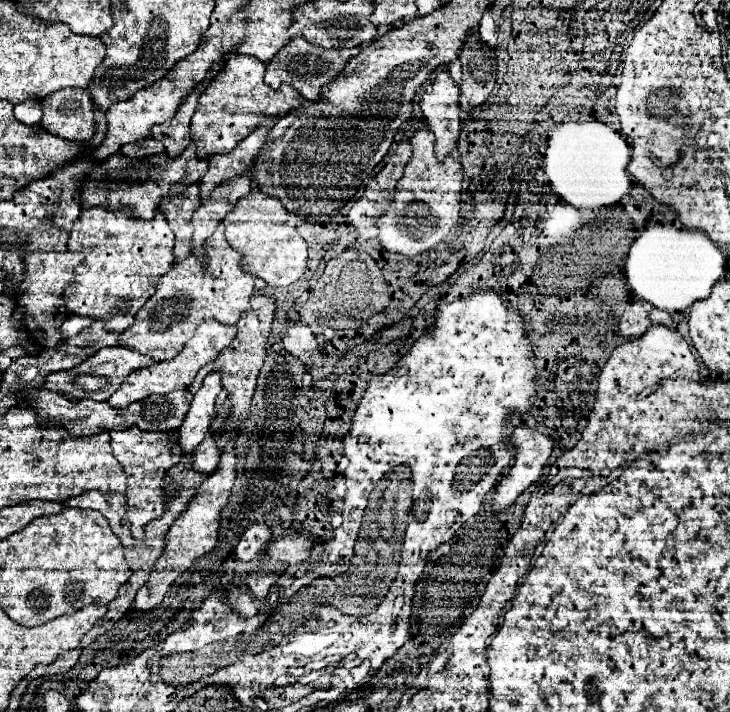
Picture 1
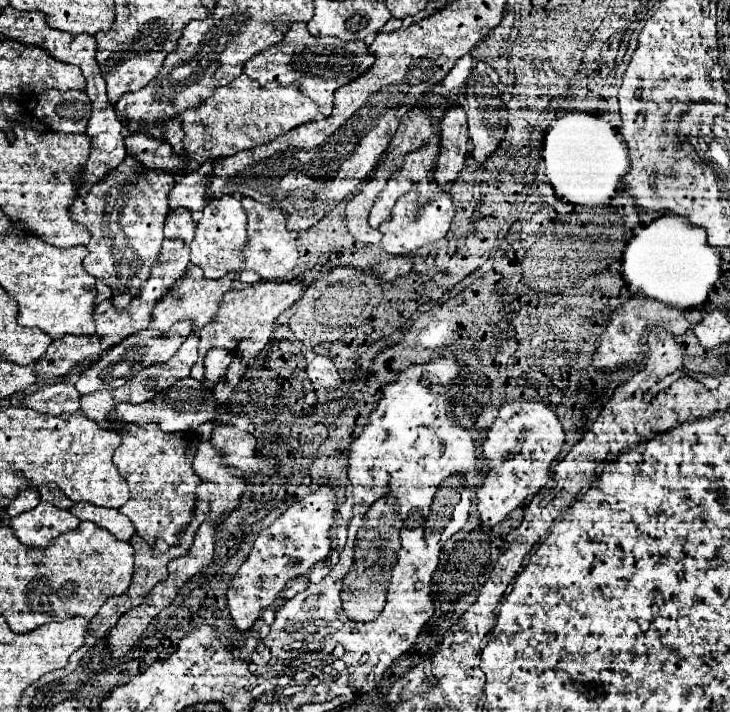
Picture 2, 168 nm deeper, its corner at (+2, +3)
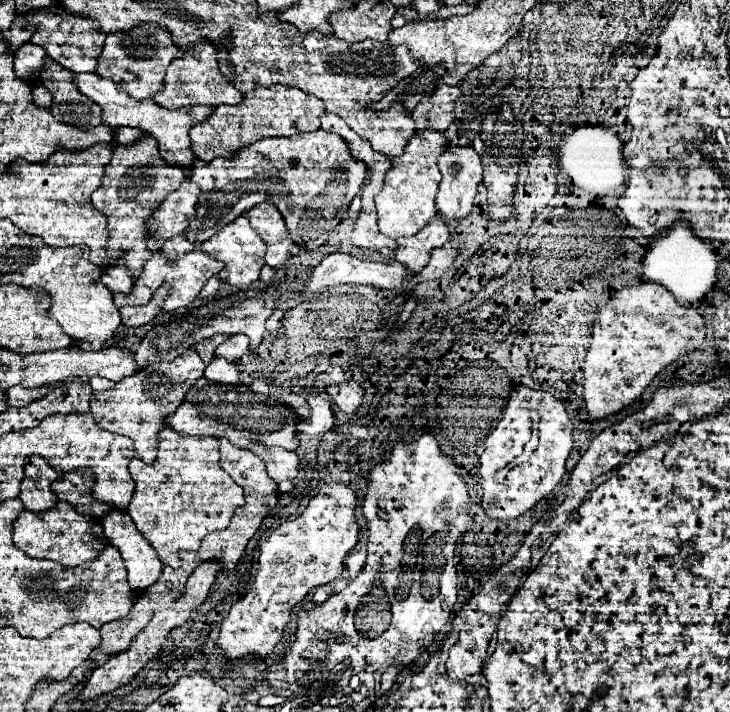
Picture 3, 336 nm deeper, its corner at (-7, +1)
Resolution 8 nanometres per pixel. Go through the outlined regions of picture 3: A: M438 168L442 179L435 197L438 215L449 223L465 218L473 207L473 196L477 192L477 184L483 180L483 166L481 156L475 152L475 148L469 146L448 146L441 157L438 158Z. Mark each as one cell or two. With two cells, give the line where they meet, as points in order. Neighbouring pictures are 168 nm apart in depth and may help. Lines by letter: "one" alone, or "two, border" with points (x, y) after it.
A: one

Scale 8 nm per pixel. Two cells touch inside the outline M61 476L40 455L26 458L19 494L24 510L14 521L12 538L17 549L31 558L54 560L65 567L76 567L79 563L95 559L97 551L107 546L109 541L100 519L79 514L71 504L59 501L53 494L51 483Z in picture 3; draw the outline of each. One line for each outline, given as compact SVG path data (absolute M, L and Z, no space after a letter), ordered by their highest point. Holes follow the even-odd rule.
M40 455L26 458L19 494L24 510L46 512L53 509L59 498L51 491L51 483L61 476L60 472L48 466L47 461Z
M61 500L46 512L23 510L13 524L13 543L17 549L31 558L54 560L65 567L95 559L96 553L107 546L108 538L100 525L100 519L76 512L71 504Z

